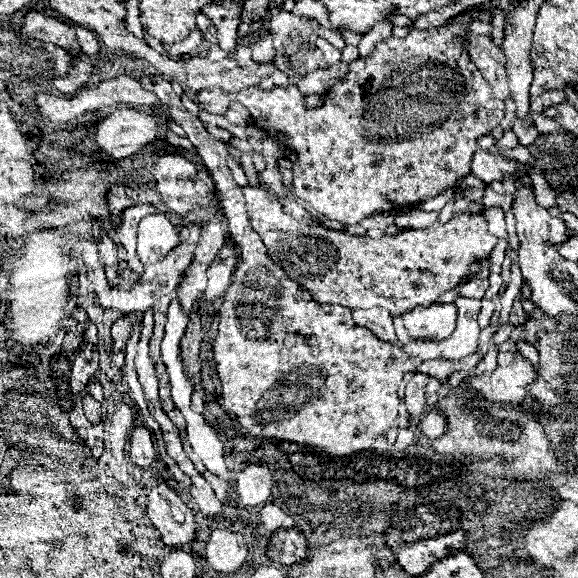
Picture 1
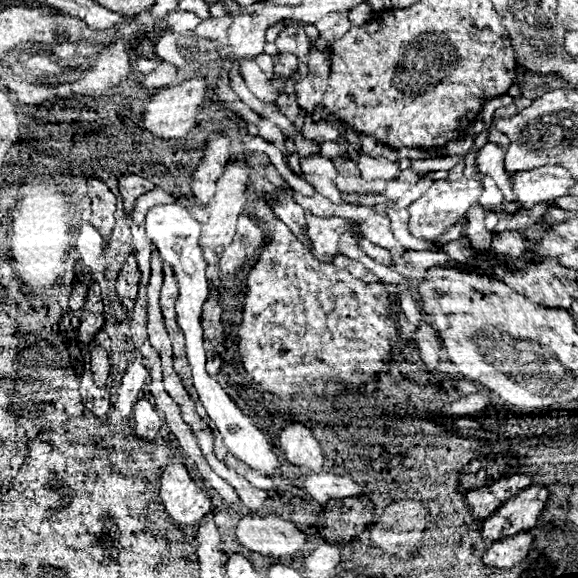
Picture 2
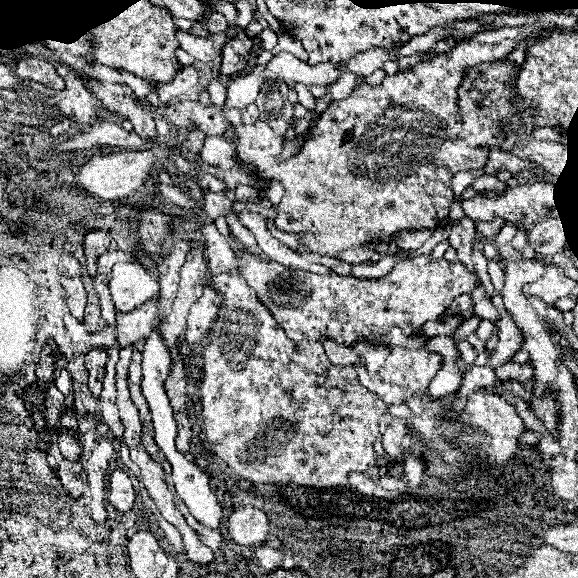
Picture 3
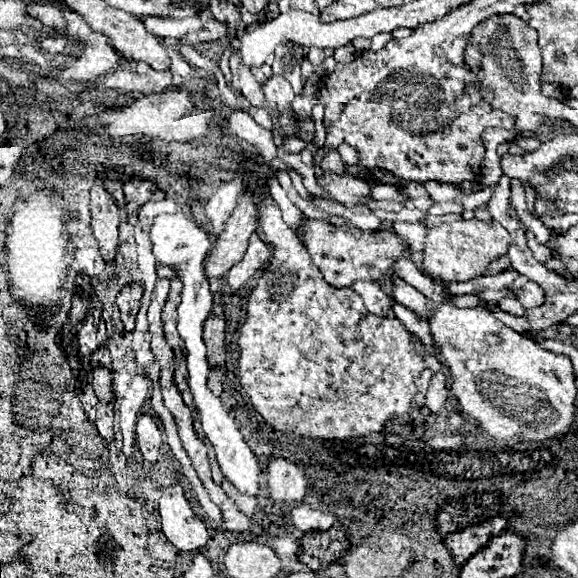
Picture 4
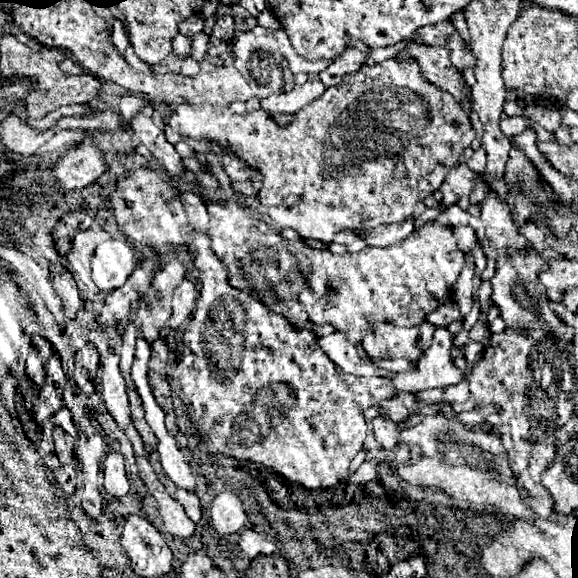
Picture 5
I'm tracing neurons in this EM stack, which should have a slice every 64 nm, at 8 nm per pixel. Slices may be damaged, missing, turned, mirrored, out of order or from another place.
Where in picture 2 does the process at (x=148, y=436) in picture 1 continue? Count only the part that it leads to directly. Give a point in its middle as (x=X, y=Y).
(x=148, y=425)

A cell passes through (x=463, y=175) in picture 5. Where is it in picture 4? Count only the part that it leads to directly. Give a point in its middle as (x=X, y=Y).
(x=571, y=173)

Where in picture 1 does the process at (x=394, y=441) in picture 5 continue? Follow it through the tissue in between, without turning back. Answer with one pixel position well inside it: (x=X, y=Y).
(x=415, y=401)

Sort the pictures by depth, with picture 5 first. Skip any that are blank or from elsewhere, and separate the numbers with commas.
5, 1, 3, 4, 2

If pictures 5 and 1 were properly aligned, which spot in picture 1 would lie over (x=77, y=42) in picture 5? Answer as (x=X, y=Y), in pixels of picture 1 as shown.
(x=98, y=18)

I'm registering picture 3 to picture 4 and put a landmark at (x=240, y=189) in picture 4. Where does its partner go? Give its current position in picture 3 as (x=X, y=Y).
(x=193, y=237)

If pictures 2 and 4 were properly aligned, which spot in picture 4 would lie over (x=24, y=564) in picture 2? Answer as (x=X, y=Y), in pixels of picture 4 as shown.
(x=28, y=571)

